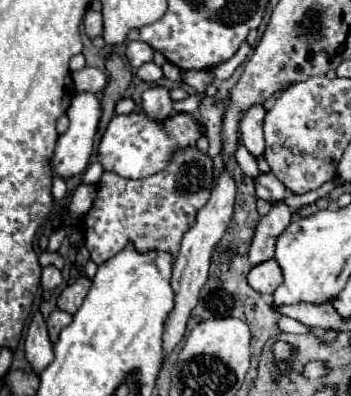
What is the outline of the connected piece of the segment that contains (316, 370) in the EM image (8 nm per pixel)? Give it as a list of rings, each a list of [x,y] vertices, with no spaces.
[[[313,361],[313,363],[305,365],[305,371],[303,371],[303,375],[309,377],[309,379],[319,379],[325,373],[327,373],[327,367],[325,367],[325,363],[319,363],[319,361]]]

